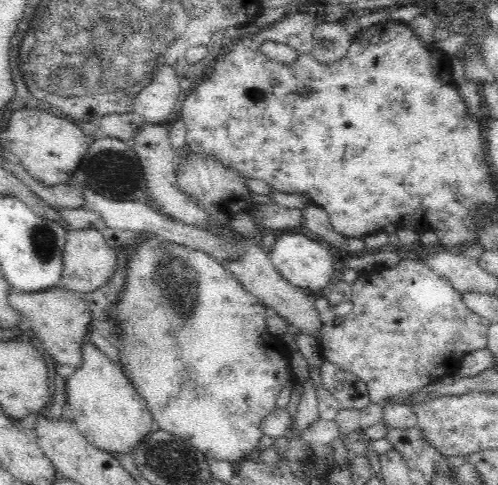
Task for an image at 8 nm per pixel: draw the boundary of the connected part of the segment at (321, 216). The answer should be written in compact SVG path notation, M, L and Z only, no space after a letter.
M310 204L301 210L303 211L302 220L304 220L304 227L308 231L312 231L312 235L317 235L324 242L330 244L330 247L346 247L348 238L334 231L332 224L330 224L330 218L328 218L328 214L322 207Z

